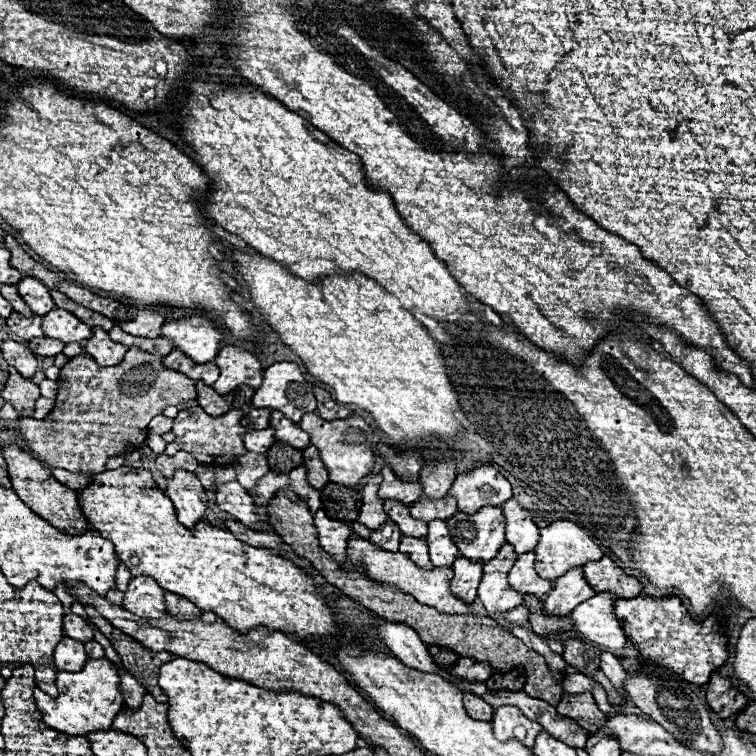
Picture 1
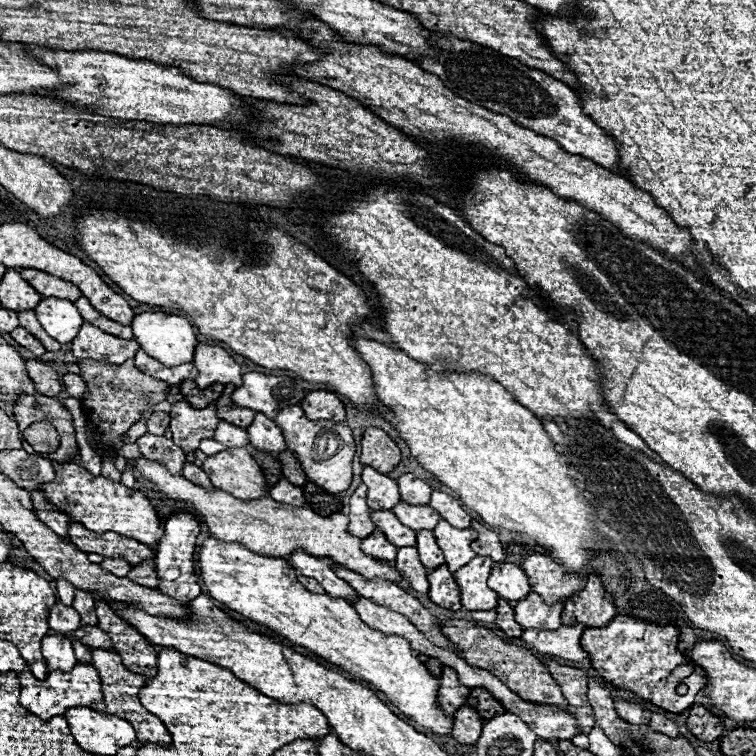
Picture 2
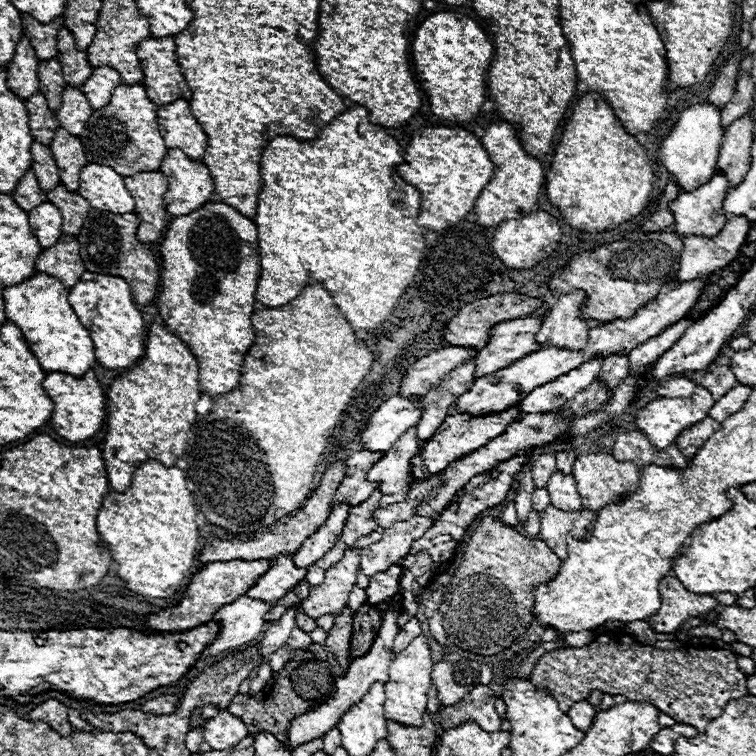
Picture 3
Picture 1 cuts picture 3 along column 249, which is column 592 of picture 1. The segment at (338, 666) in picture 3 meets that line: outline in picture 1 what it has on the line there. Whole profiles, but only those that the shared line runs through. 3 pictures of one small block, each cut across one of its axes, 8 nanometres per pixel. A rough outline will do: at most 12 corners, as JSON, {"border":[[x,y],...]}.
{"border":[[566,692],[556,706],[560,714],[596,732],[606,716],[590,692]]}

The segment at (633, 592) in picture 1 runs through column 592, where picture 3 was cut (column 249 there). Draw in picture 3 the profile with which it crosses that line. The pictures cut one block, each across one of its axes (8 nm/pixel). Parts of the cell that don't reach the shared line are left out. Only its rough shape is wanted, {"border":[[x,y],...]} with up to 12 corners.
{"border":[[270,560],[208,562],[172,610],[146,618],[154,632],[206,624],[246,594]]}

